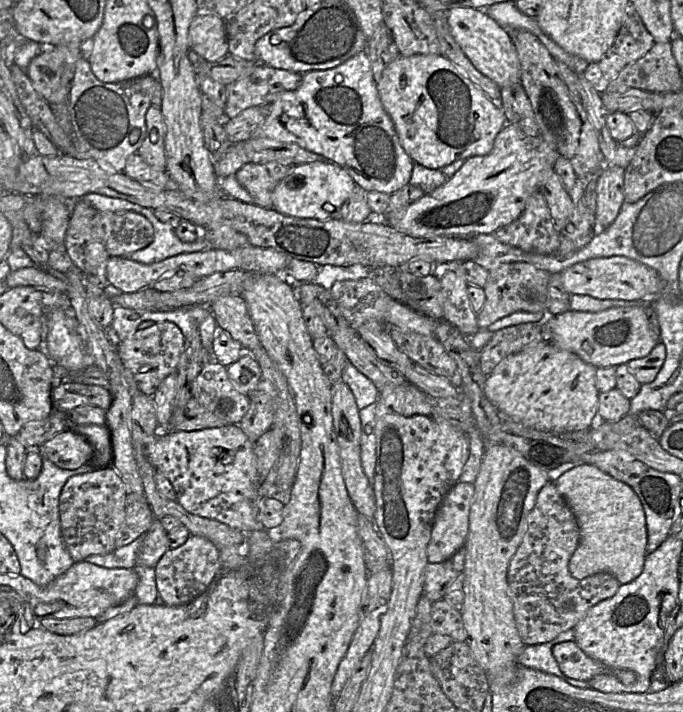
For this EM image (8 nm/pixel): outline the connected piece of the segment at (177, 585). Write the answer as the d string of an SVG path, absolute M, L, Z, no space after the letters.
M191 534L187 541L169 549L154 567L158 600L169 606L182 606L204 593L222 569L219 550L208 539Z

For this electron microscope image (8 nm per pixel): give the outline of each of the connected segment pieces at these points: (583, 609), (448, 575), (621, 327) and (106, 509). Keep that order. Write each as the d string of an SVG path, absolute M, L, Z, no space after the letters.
M548 482L539 491L535 505L527 517L527 530L509 563L507 573L515 623L519 637L525 646L548 643L561 633L574 629L592 606L614 596L621 585L613 575L608 573L597 573L583 579L577 579L571 575L569 561L578 546L579 537L579 527L572 510L554 483Z
M465 546L449 559L440 563L428 563L425 568L423 595L432 603L443 599L447 589L455 578L463 572Z
M647 305L615 307L600 312L567 311L548 315L545 327L550 343L570 351L597 368L627 364L647 356L660 342L660 335L652 327Z
M111 466L91 469L68 479L59 496L59 523L62 539L74 563L115 549L115 540L125 519L128 491L120 474Z

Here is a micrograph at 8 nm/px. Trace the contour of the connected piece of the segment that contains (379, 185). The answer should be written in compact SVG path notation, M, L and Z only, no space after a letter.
M365 51L334 68L303 73L295 90L284 92L273 101L253 138L292 143L319 154L346 170L355 184L367 192L392 194L405 187L409 184L415 163L403 148L392 120L382 107Z

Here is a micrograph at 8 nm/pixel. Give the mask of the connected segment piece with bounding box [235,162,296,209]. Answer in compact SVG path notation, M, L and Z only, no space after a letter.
M278 162L247 163L235 173L235 177L250 194L252 203L272 209L272 194L275 187L295 166Z

